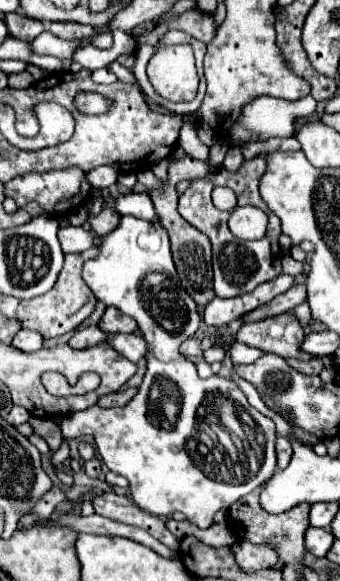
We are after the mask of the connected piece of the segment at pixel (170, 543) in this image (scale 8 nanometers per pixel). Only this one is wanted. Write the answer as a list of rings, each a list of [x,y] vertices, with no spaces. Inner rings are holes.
[[[103,493],[95,497],[91,503],[97,515],[109,517],[113,521],[121,521],[125,525],[141,527],[175,553],[179,552],[180,541],[165,527],[165,521],[161,517],[153,517],[145,513],[131,499],[117,493]]]

